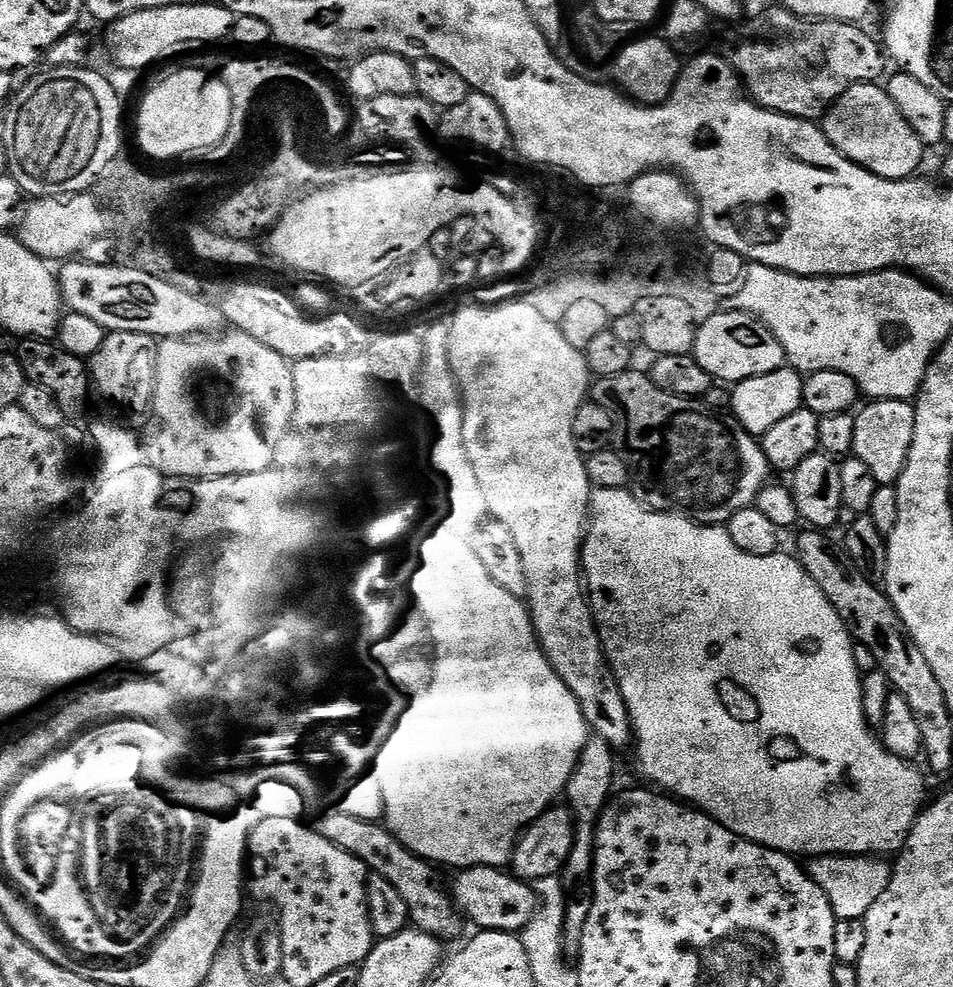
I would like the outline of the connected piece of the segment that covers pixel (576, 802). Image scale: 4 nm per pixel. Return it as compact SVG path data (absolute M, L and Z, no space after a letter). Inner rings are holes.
M599 738L589 739L588 745L580 755L580 762L566 789L567 799L570 801L572 815L576 818L576 842L574 850L570 854L568 864L564 867L562 879L565 888L570 895L568 909L566 910L566 922L564 923L564 939L567 947L572 950L579 949L580 940L584 937L586 918L590 918L590 906L592 905L592 866L596 853L596 824L604 809L613 799L612 787L616 784L616 756L611 744L607 740Z

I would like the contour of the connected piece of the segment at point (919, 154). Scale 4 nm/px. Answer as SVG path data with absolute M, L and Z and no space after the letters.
M879 83L856 84L828 109L822 120L824 137L848 160L853 160L867 172L887 180L907 180L915 177L924 160L926 145L910 130L906 118L898 114L898 106Z

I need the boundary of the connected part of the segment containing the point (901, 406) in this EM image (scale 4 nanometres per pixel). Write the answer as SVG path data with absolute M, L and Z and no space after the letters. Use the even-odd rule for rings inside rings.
M872 400L855 413L852 456L866 462L877 485L892 486L906 470L916 429L916 406L907 400Z

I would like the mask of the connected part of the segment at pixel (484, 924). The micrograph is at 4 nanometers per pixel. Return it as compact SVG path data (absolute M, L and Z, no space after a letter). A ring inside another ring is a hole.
M466 868L455 873L456 881L450 884L452 899L457 908L469 921L477 925L477 929L486 932L515 932L523 933L524 927L532 921L538 901L535 887L529 881L520 879L519 876L504 868Z

